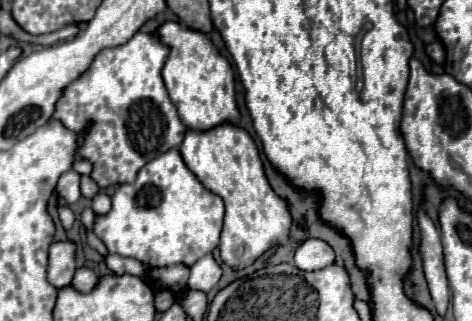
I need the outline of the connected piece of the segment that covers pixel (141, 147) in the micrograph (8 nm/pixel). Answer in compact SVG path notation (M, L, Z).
M137 32L127 44L101 50L93 64L61 90L49 122L61 122L83 138L77 154L93 162L91 178L99 188L133 182L149 160L181 146L187 128L181 124L161 78L167 54L169 48L153 34Z

